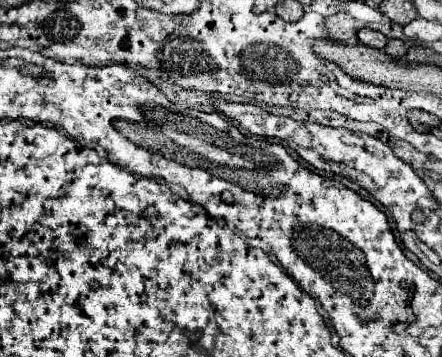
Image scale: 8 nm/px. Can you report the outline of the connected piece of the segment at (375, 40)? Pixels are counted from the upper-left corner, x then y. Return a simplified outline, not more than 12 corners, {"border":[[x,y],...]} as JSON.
{"border":[[359,30],[361,44],[385,48],[387,38],[381,32]]}

